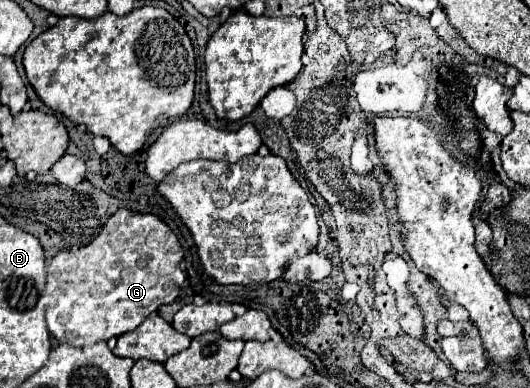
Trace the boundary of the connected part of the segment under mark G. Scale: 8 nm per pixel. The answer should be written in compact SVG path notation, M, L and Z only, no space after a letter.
M118 209L110 215L102 231L88 245L70 245L70 253L56 253L50 262L44 256L46 285L38 298L38 309L44 309L50 343L52 338L74 347L90 347L98 341L134 331L160 305L176 301L184 283L184 273L178 267L182 259L184 249L176 233L160 217L130 209Z

